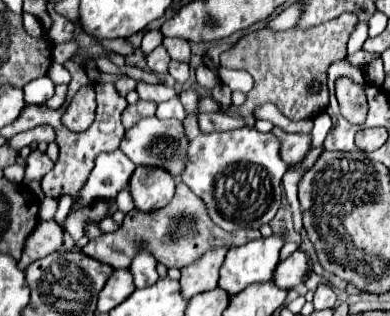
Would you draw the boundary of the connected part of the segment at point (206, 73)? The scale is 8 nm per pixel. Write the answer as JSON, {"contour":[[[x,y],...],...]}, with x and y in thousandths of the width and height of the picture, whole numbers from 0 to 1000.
{"contour":[[[515,206],[505,218],[505,256],[510,256],[515,275],[551,275],[562,250],[556,250],[556,237],[546,225],[536,225],[526,206]]]}

